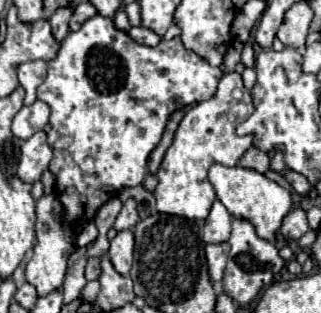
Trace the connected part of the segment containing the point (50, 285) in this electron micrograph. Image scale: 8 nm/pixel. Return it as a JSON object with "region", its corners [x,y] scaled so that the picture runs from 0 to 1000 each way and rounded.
{"region":[[[137,623],[112,649],[112,783],[93,834],[81,840],[81,891],[118,930],[118,942],[150,942],[199,904],[206,834],[237,796],[237,744],[193,712],[193,655],[174,623]]]}

